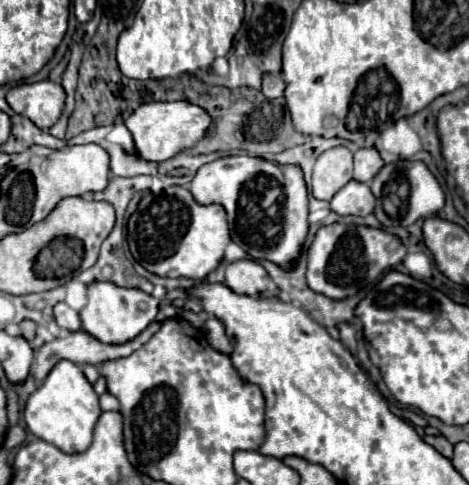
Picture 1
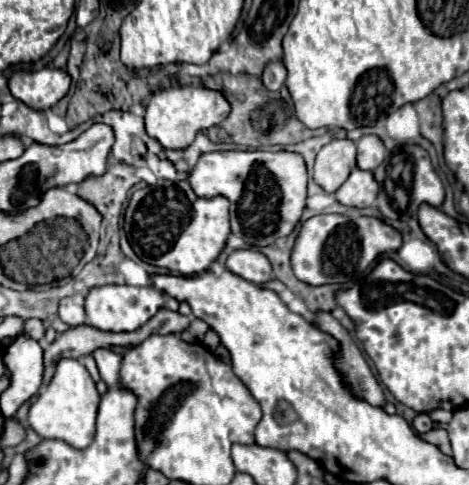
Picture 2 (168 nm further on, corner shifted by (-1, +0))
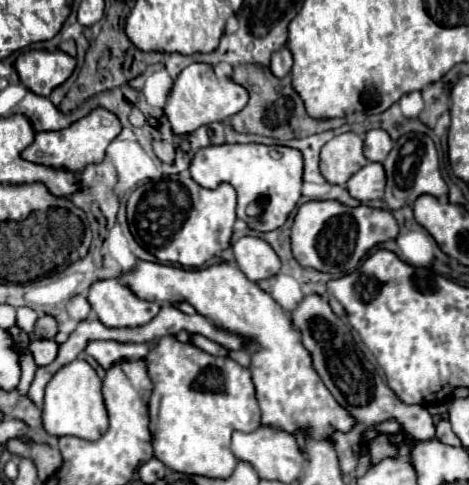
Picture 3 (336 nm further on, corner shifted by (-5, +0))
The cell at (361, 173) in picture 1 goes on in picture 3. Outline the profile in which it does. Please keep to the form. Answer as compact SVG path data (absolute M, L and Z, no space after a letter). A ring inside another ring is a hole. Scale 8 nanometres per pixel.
M370 129L364 137L364 155L370 161L382 163L386 159L386 155L390 153L392 145L394 145L394 141L390 139L390 135L384 129Z

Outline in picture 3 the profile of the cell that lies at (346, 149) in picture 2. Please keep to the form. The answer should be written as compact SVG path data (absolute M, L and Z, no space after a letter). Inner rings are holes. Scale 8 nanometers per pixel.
M352 131L330 139L320 153L320 171L326 181L334 185L346 185L354 171L362 169L368 159L362 153L364 137Z

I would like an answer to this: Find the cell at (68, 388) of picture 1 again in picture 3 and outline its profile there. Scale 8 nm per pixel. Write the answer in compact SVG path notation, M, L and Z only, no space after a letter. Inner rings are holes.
M74 359L50 379L50 383L46 385L42 421L44 429L50 435L74 435L86 441L98 439L108 429L108 411L102 397L102 381L84 359Z

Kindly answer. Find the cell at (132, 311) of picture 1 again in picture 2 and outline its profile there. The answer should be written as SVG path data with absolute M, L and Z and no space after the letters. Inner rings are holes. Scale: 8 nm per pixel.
M102 285L90 289L86 295L86 323L100 331L136 331L148 319L152 319L158 309L164 307L164 293L154 287L130 287L130 285Z

